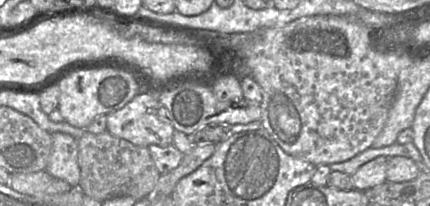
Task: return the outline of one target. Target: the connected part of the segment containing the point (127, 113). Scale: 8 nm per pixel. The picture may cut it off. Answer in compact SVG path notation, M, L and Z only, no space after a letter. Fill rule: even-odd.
M137 94L122 109L107 115L107 131L137 147L173 144L174 128L156 96Z

